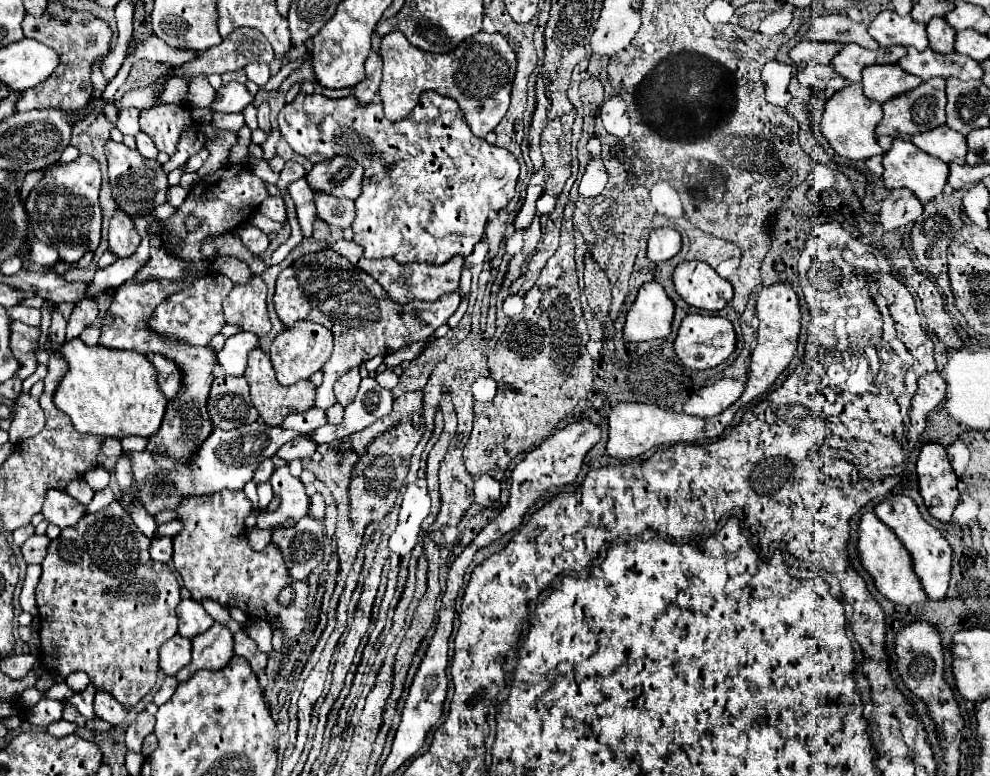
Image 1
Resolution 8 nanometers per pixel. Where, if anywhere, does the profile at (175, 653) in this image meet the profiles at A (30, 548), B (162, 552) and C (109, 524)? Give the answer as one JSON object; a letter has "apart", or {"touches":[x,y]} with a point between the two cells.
{"A":"apart","B":"apart","C":{"touches":[159,649]}}

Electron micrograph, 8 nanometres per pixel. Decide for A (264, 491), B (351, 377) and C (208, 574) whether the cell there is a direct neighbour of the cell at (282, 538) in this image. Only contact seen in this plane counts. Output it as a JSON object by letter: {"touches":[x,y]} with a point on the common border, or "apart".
{"A":"apart","B":"apart","C":{"touches":[285,563]}}

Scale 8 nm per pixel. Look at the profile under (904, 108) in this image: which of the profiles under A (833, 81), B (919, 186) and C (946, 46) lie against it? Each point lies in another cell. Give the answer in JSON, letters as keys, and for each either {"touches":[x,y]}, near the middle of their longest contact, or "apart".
{"A":"apart","B":{"touches":[901,136]},"C":"apart"}

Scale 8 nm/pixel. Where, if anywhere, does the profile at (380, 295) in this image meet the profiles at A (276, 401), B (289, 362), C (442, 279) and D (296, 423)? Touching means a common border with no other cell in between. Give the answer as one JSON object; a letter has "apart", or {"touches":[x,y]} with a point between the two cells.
{"A":{"touches":[315,396]},"B":{"touches":[323,326]},"C":{"touches":[381,285]},"D":{"touches":[319,408]}}

